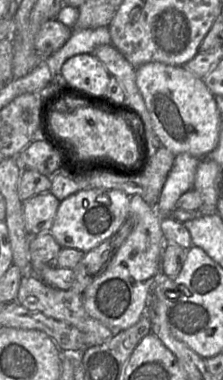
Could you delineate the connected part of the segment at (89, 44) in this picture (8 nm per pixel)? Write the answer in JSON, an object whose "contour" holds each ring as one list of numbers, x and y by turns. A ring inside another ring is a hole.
{"contour":[[108,27,72,31,68,41,42,61,45,61,53,77,60,73,63,63,70,57,78,54,91,54,98,46,108,44,111,44]]}

